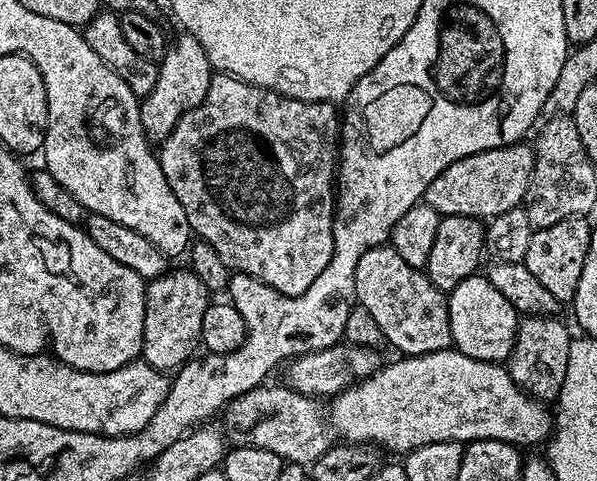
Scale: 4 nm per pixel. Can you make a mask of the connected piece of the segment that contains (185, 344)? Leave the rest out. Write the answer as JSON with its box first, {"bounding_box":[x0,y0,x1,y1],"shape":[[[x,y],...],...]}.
{"bounding_box":[141,270,209,373],"shape":[[[190,270],[184,272],[168,271],[157,280],[147,284],[145,298],[145,330],[143,331],[143,351],[141,359],[159,372],[174,373],[196,355],[195,347],[201,344],[201,321],[205,319],[205,310],[209,303],[209,291],[197,274]]]}

